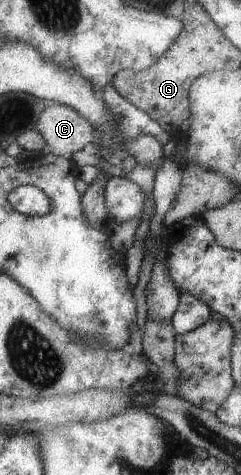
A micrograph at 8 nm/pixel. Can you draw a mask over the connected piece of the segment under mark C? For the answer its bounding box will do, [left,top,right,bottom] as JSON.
[34,103,93,156]

